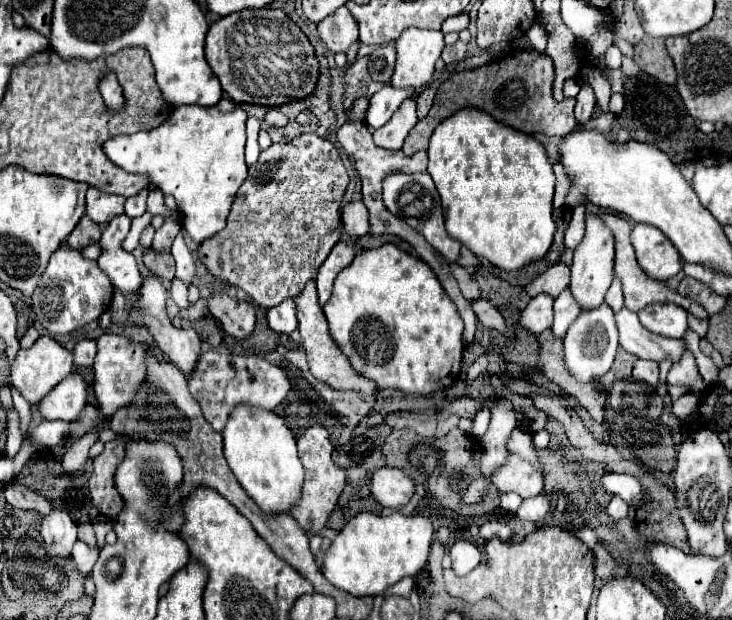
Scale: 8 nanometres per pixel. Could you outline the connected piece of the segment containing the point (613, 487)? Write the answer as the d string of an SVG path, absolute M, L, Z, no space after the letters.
M605 473L601 477L601 485L605 489L605 493L615 493L621 499L625 499L631 507L639 507L647 495L641 489L641 483L635 481L635 477L631 475L619 475L619 473Z

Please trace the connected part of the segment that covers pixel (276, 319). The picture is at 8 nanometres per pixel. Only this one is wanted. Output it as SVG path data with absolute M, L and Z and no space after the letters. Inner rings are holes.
M285 299L283 303L271 307L267 311L267 321L269 327L277 333L291 333L293 329L297 329L297 317L295 317L295 301L293 299Z

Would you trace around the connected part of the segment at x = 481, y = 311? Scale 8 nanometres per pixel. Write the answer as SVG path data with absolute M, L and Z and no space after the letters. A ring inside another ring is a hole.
M475 299L471 305L473 305L473 311L475 311L477 319L479 319L483 325L487 325L487 327L491 327L491 329L505 331L505 321L503 321L501 313L499 313L489 301L485 301L485 299Z

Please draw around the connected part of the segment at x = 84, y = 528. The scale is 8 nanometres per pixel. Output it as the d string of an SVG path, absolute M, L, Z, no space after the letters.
M91 523L78 524L78 539L85 541L87 545L95 545L95 533L93 533Z

